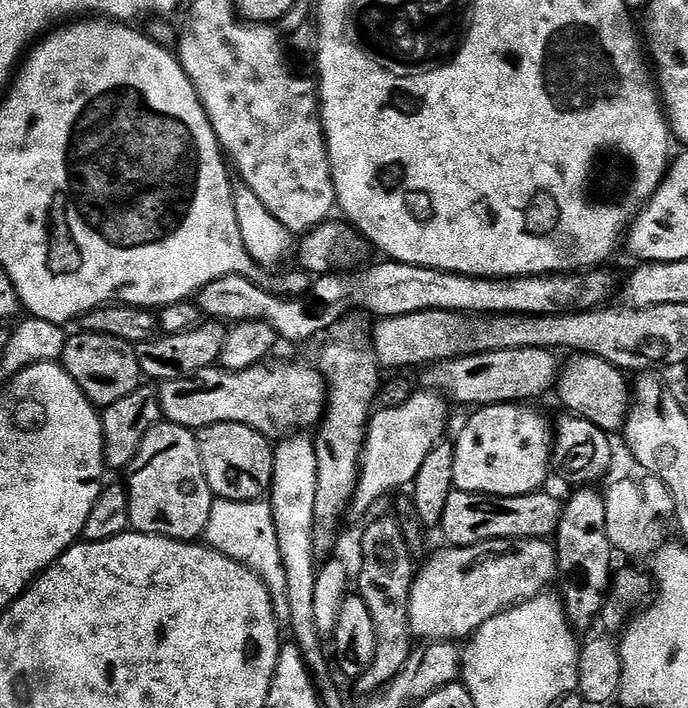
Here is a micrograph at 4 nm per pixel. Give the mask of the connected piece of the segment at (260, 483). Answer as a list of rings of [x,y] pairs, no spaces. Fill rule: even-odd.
[[[222,422],[198,432],[206,482],[213,497],[230,502],[254,502],[269,495],[274,474],[274,444],[250,426]]]

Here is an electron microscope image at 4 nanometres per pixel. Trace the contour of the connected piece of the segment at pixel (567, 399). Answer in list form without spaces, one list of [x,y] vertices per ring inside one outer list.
[[[577,355],[563,365],[558,377],[558,393],[567,411],[574,416],[594,422],[603,432],[616,434],[623,429],[625,420],[630,415],[630,380],[621,369],[597,356]]]

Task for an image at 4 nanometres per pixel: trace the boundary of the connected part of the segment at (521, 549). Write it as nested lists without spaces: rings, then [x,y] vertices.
[[[551,539],[543,540],[492,540],[466,547],[445,547],[436,553],[412,581],[410,620],[413,637],[424,642],[450,642],[469,639],[483,622],[498,613],[541,595],[551,580],[558,576],[556,545]]]

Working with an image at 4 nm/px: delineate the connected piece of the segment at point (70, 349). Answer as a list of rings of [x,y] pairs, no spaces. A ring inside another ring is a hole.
[[[83,330],[77,332],[77,336],[72,334],[67,337],[62,363],[70,378],[78,382],[88,401],[96,405],[97,409],[109,408],[114,402],[126,398],[126,394],[134,394],[134,390],[142,387],[137,345],[122,342],[122,338],[114,338],[110,334]]]

